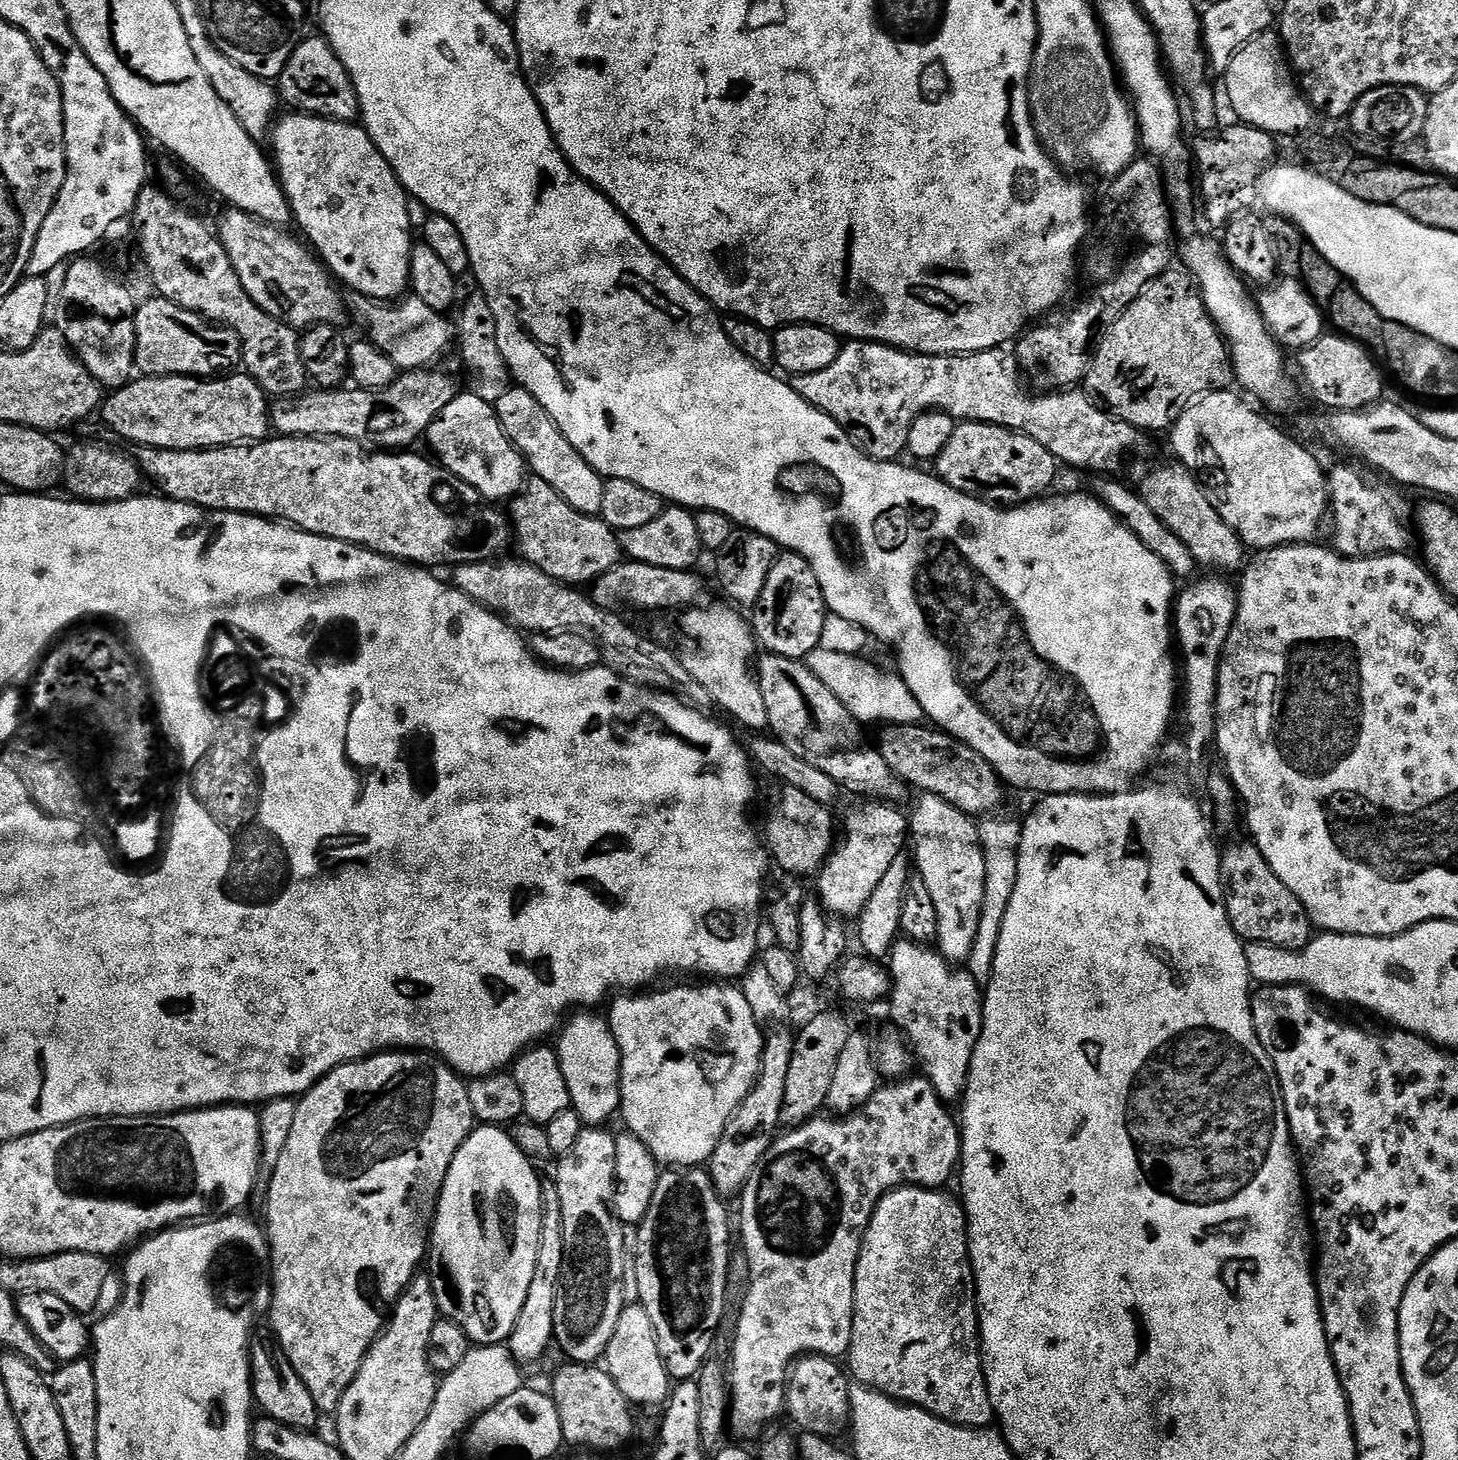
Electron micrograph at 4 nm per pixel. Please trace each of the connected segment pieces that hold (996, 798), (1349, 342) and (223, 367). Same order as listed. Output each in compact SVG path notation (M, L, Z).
M889 724L878 741L882 758L905 785L921 788L921 793L937 796L973 818L984 818L1004 800L1005 785L995 768L982 754L943 730L924 724Z
M1325 334L1308 348L1299 349L1300 376L1304 379L1306 387L1312 391L1312 396L1320 404L1325 404L1325 409L1337 412L1358 412L1362 408L1371 408L1381 399L1384 392L1384 376L1376 365L1376 360L1371 351L1357 340L1349 339L1341 334Z
M153 298L136 309L136 372L144 376L216 378L241 363L240 339L234 330L212 323L169 300Z

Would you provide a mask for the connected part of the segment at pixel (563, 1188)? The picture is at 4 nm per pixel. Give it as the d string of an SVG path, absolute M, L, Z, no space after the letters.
M604 1126L585 1127L582 1134L578 1134L578 1142L574 1142L574 1150L570 1150L565 1156L559 1157L554 1173L558 1198L562 1202L562 1234L564 1235L564 1261L562 1262L562 1278L558 1282L558 1302L554 1302L554 1334L552 1339L555 1347L561 1348L565 1352L567 1359L573 1364L596 1364L604 1355L604 1351L610 1346L610 1338L614 1338L614 1326L618 1326L618 1318L622 1310L626 1307L624 1300L624 1232L625 1225L612 1210L612 1199L616 1189L616 1179L614 1178L614 1166L616 1165L616 1136L608 1133L609 1129Z

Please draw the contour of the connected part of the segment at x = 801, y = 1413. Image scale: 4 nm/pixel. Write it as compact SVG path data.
M807 1355L793 1363L786 1381L784 1402L786 1416L789 1416L804 1434L836 1438L840 1431L850 1424L850 1376L831 1356Z

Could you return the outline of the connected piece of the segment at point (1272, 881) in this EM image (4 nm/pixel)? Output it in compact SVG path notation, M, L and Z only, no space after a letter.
M1232 844L1223 849L1220 857L1220 880L1224 884L1224 905L1230 918L1230 926L1245 942L1269 944L1282 950L1301 952L1314 935L1314 925L1306 906L1270 870L1266 858L1255 844Z

